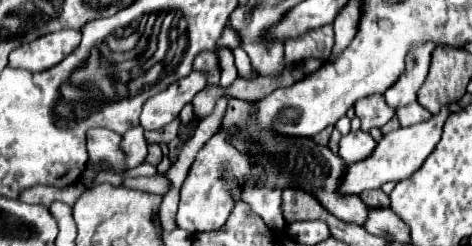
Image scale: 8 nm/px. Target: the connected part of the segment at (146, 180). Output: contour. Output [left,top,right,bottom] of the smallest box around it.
[122,175,170,195]

